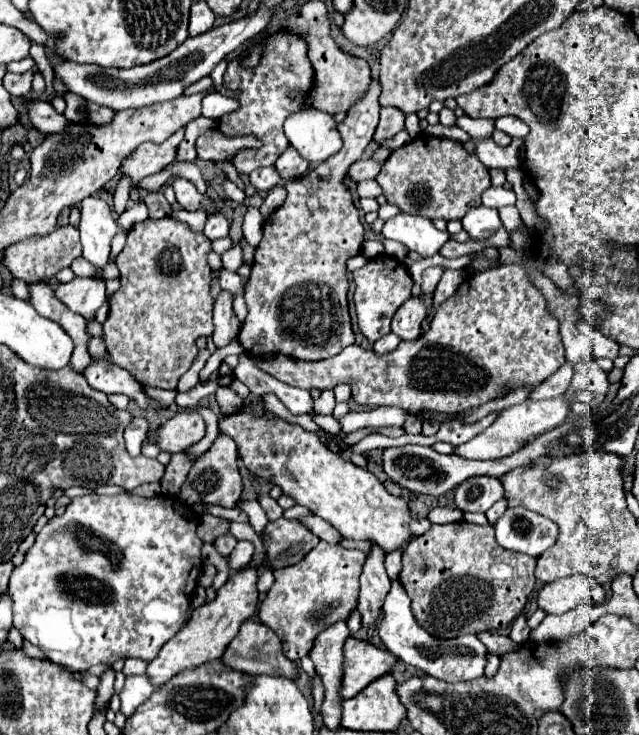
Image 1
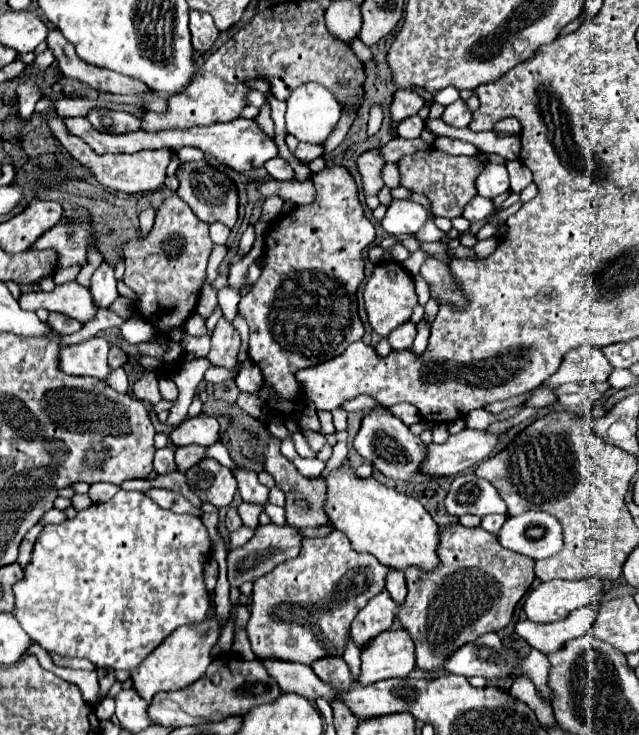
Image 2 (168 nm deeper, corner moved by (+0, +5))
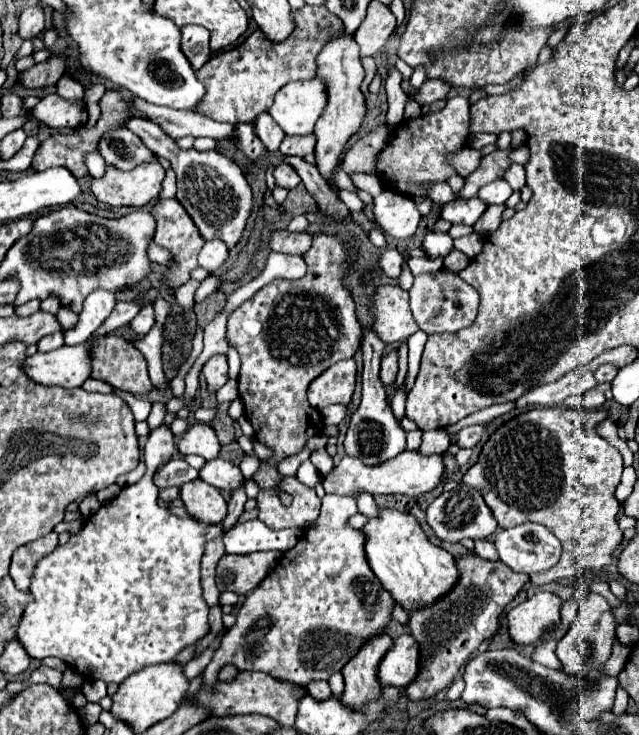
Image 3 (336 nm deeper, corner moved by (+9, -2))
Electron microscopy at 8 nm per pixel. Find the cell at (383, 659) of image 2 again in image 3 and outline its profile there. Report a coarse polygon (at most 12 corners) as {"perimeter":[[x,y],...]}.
{"perimeter":[[405,633],[379,665],[383,685],[407,687],[419,673],[419,643]]}

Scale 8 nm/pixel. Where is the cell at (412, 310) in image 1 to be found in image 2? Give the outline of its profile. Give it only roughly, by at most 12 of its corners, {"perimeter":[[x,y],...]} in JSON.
{"perimeter":[[400,324],[388,336],[392,350],[412,348],[416,326]]}

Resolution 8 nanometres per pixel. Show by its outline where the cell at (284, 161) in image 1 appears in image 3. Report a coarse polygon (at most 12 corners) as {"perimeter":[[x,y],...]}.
{"perimeter":[[287,135],[281,143],[283,155],[309,155],[315,135]]}

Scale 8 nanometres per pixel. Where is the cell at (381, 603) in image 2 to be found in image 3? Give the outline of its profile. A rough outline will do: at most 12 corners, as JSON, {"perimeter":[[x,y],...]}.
{"perimeter":[[375,635],[343,667],[341,701],[361,709],[383,695],[379,659],[393,647]]}

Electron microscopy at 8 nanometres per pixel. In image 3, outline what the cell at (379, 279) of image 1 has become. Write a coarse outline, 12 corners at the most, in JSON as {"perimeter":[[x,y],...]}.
{"perimeter":[[379,287],[373,327],[389,345],[419,327],[409,309],[409,293]]}

